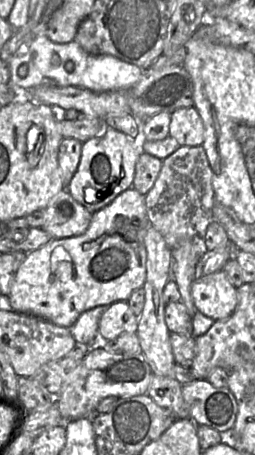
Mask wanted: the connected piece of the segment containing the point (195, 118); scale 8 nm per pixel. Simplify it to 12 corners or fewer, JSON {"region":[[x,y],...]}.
{"region":[[194,106],[171,113],[169,136],[181,146],[203,144]]}

